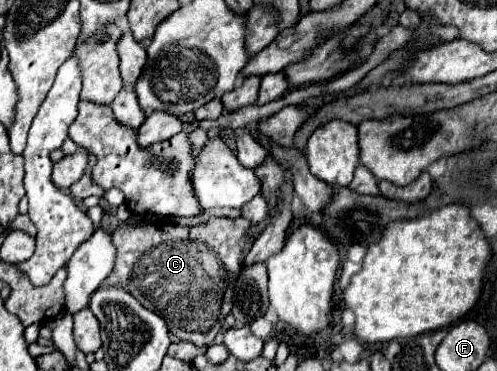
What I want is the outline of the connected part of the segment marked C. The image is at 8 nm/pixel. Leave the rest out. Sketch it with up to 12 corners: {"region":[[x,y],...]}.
{"region":[[247,218],[121,224],[101,288],[207,348],[233,308]]}

